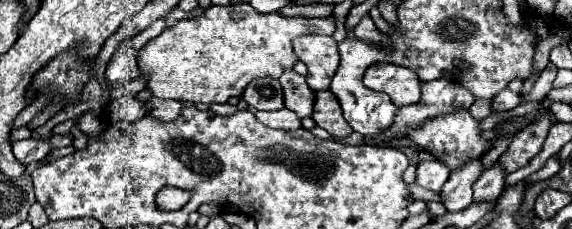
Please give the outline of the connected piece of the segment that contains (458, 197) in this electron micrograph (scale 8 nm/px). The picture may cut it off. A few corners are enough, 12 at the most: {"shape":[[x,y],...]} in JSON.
{"shape":[[480,161],[450,173],[440,191],[446,213],[472,203],[472,183],[482,175]]}

